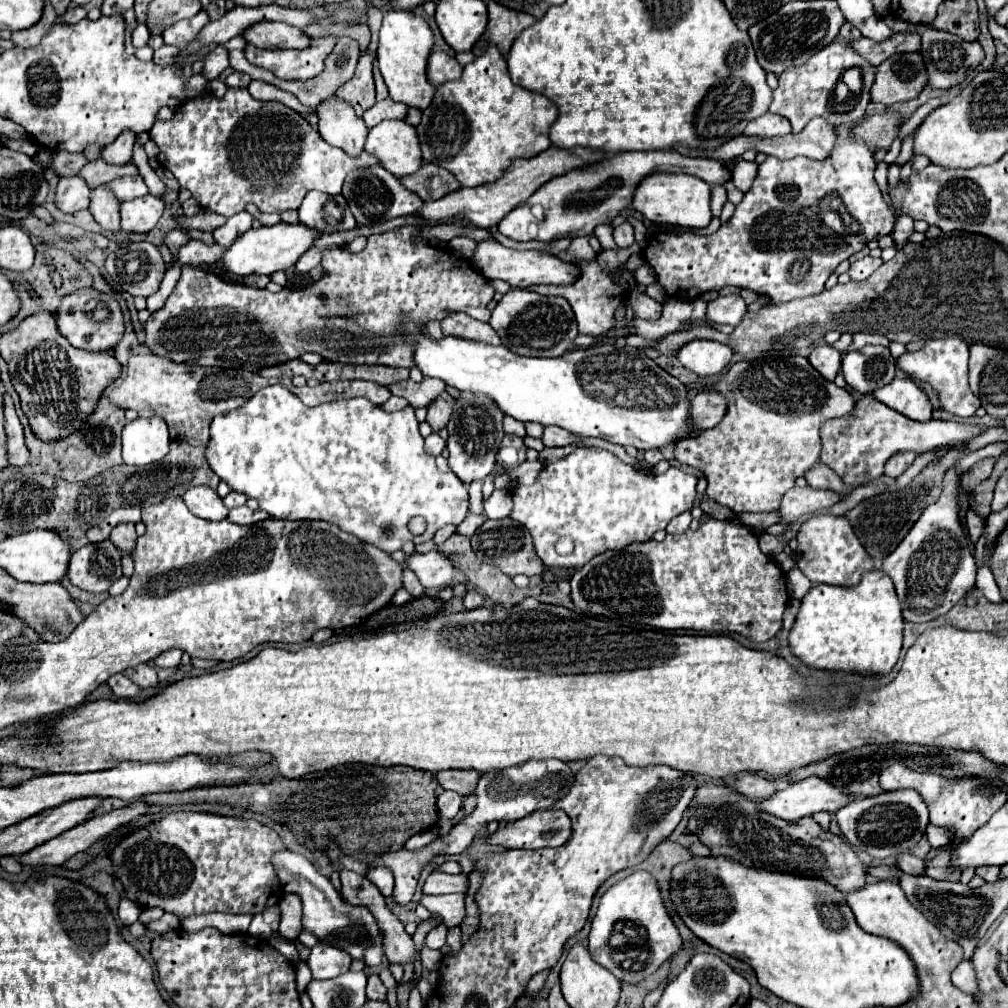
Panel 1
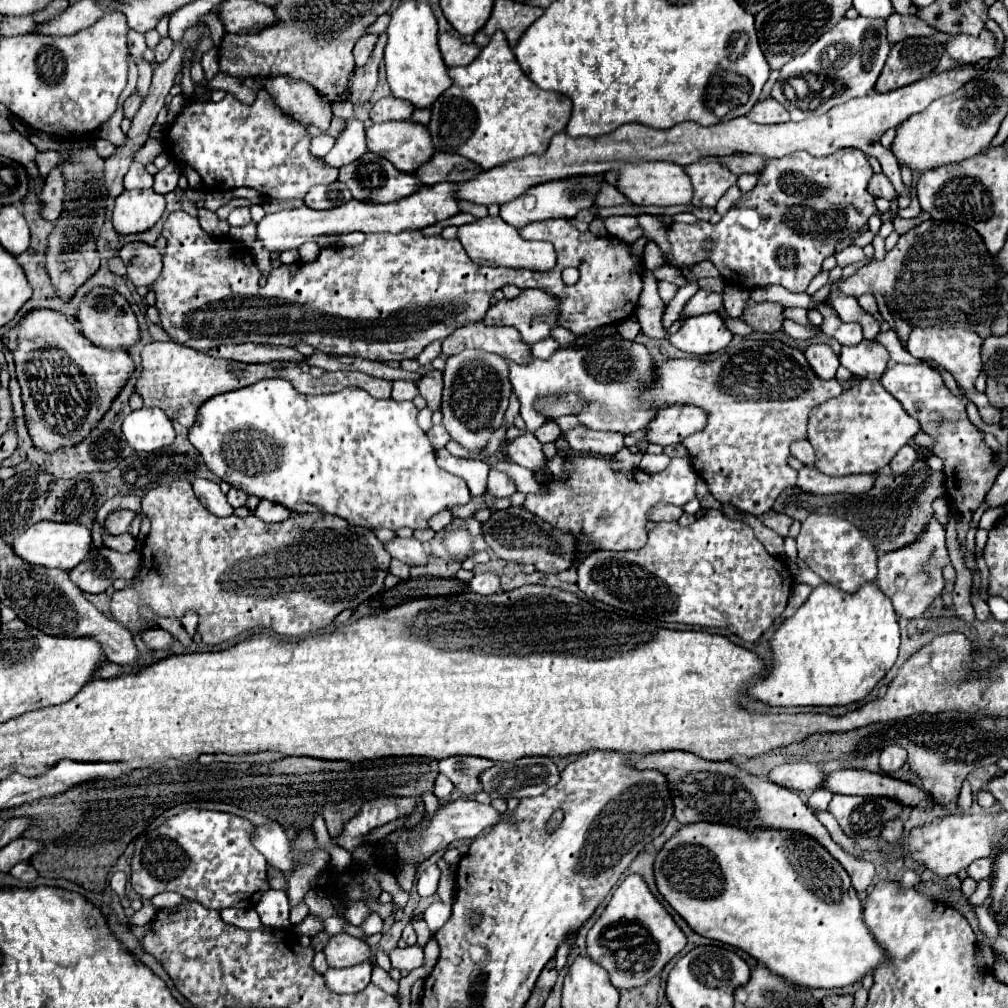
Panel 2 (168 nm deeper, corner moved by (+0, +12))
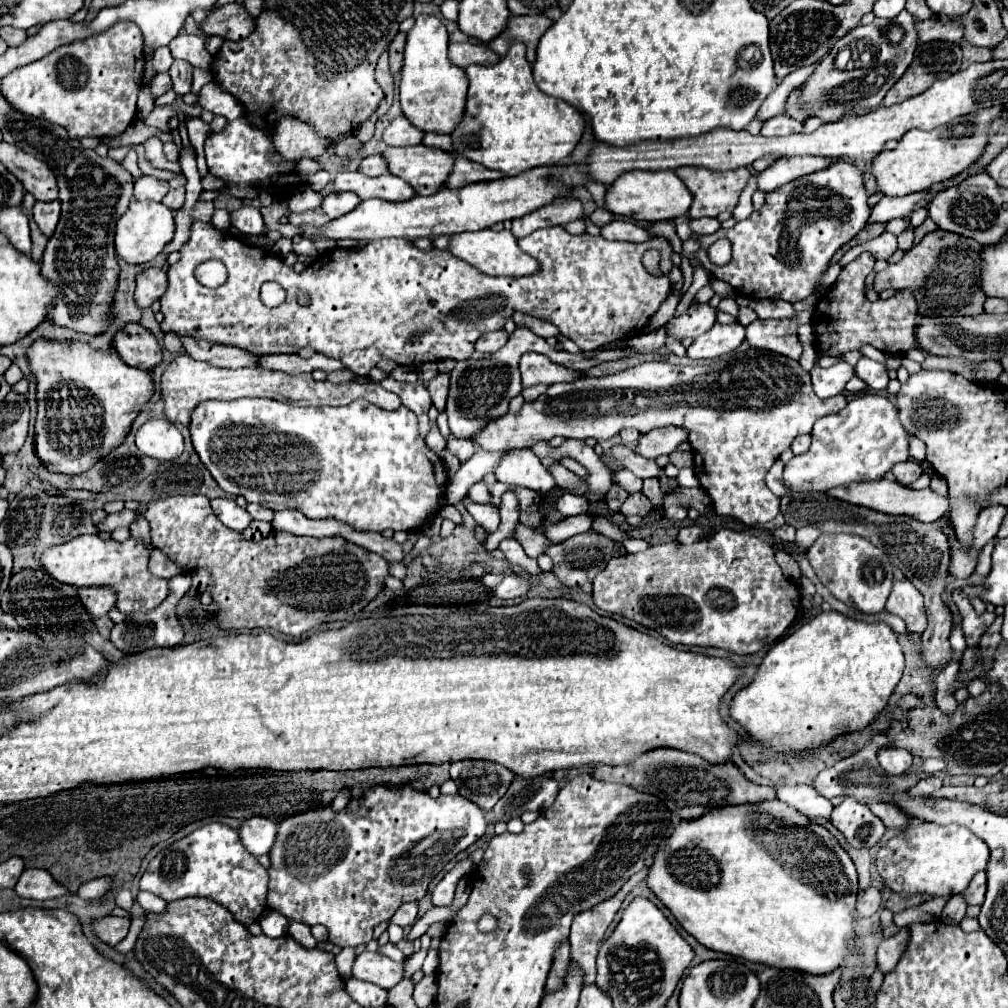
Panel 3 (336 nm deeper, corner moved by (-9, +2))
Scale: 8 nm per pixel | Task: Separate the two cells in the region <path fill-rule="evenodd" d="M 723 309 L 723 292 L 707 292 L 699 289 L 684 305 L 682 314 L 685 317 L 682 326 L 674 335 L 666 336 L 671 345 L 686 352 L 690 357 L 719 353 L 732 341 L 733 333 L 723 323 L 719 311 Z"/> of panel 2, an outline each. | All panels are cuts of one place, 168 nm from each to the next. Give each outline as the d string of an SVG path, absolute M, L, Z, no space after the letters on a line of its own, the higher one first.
M699 289L684 305L682 314L685 318L697 315L719 313L723 309L723 292L707 292Z
M719 313L697 315L685 318L677 333L666 336L671 345L686 352L690 357L719 353L732 341L733 333L727 329Z

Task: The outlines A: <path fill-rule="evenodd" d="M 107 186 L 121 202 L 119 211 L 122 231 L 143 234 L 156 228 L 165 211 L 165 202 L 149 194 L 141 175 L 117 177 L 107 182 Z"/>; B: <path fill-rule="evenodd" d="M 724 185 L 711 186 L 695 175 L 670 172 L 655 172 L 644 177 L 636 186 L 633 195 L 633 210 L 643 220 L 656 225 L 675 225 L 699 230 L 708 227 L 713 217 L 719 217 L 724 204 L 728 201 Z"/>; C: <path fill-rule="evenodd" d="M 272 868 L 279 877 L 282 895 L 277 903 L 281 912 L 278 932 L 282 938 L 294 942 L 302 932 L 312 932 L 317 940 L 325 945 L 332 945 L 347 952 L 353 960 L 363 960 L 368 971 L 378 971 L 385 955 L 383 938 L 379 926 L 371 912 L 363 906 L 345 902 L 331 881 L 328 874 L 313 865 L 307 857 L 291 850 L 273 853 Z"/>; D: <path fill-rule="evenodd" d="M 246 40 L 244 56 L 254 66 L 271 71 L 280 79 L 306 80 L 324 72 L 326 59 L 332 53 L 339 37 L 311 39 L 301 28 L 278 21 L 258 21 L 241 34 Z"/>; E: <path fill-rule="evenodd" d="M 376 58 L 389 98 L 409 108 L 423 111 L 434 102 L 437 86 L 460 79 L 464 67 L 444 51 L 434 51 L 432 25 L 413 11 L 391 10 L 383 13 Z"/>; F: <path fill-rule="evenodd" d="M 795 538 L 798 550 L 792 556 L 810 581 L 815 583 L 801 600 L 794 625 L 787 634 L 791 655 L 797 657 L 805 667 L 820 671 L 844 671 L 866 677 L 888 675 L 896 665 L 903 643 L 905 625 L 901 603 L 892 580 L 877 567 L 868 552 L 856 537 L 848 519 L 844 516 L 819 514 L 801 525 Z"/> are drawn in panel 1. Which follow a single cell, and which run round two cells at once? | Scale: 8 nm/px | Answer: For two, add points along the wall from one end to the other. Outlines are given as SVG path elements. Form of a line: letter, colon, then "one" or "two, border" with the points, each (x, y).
A: two, border (148, 194), (134, 198), (121, 202)
B: two, border (711, 186), (709, 209), (712, 217)
C: two, border (282, 893), (293, 893), (301, 901), (303, 931)
D: two, border (310, 38), (307, 46), (299, 49), (264, 48), (250, 44), (247, 45)
E: two, border (432, 51), (427, 61), (426, 76), (436, 86)
F: two, border (876, 568), (868, 571), (853, 586), (837, 586), (825, 583), (815, 584)

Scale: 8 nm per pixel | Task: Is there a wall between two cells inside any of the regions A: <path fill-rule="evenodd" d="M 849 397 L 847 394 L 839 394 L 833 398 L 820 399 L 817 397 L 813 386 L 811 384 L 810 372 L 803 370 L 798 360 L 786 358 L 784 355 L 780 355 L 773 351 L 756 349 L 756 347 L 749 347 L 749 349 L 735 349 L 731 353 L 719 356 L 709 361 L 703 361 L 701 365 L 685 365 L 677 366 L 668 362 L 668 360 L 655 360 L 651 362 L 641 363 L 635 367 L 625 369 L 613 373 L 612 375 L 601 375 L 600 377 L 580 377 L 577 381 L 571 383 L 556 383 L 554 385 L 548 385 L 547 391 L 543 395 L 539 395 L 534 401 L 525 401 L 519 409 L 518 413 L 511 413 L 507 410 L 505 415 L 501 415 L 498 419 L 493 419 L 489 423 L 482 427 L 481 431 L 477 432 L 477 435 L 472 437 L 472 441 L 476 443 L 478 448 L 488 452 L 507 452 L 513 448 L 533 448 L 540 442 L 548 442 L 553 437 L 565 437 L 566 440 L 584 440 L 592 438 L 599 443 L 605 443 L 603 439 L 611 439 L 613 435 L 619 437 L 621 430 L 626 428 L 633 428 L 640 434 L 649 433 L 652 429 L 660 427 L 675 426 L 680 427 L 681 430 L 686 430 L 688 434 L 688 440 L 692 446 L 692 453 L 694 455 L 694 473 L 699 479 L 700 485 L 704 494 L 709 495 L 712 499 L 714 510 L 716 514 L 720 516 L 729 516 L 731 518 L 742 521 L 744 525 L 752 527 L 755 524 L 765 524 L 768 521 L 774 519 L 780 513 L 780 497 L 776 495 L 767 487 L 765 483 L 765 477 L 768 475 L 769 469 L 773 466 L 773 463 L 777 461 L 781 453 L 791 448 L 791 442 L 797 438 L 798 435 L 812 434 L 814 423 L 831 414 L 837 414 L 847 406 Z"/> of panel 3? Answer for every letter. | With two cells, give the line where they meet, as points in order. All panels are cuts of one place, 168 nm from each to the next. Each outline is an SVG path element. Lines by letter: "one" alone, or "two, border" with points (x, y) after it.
A: one

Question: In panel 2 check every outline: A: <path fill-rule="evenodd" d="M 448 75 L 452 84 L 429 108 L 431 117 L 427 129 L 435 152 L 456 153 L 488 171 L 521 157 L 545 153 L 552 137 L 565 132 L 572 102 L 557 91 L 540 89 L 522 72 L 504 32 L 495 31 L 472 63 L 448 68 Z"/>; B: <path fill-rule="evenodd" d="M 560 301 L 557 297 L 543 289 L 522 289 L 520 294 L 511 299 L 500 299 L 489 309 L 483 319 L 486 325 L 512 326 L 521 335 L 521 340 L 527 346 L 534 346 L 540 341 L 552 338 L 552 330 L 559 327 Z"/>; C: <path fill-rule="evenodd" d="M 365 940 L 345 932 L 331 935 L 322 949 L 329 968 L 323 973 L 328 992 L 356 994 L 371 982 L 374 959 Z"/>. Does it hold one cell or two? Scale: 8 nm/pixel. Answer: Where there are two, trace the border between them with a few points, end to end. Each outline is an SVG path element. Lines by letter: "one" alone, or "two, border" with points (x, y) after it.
A: one
B: one
C: two, border (373, 962), (363, 960), (348, 966), (329, 968)

